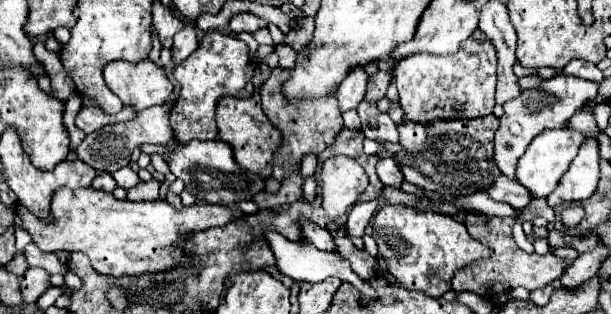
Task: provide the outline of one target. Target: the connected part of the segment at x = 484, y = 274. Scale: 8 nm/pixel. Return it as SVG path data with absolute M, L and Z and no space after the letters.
M469 214L469 218L465 218L465 224L467 224L467 230L469 234L479 240L481 244L485 244L487 248L493 250L491 258L487 260L477 260L465 268L461 268L455 276L453 276L453 284L451 284L451 290L453 292L475 292L479 296L489 296L491 294L491 286L493 284L509 284L511 288L517 288L517 286L523 286L527 290L537 290L537 288L543 288L555 280L561 278L561 274L565 272L565 262L561 258L557 258L555 254L545 254L545 256L539 256L539 254L527 254L523 252L515 240L513 240L513 234L511 234L511 226L515 224L513 218L499 218L499 216L491 216L489 218L489 226L485 226L481 222L481 218L477 218L477 214Z

